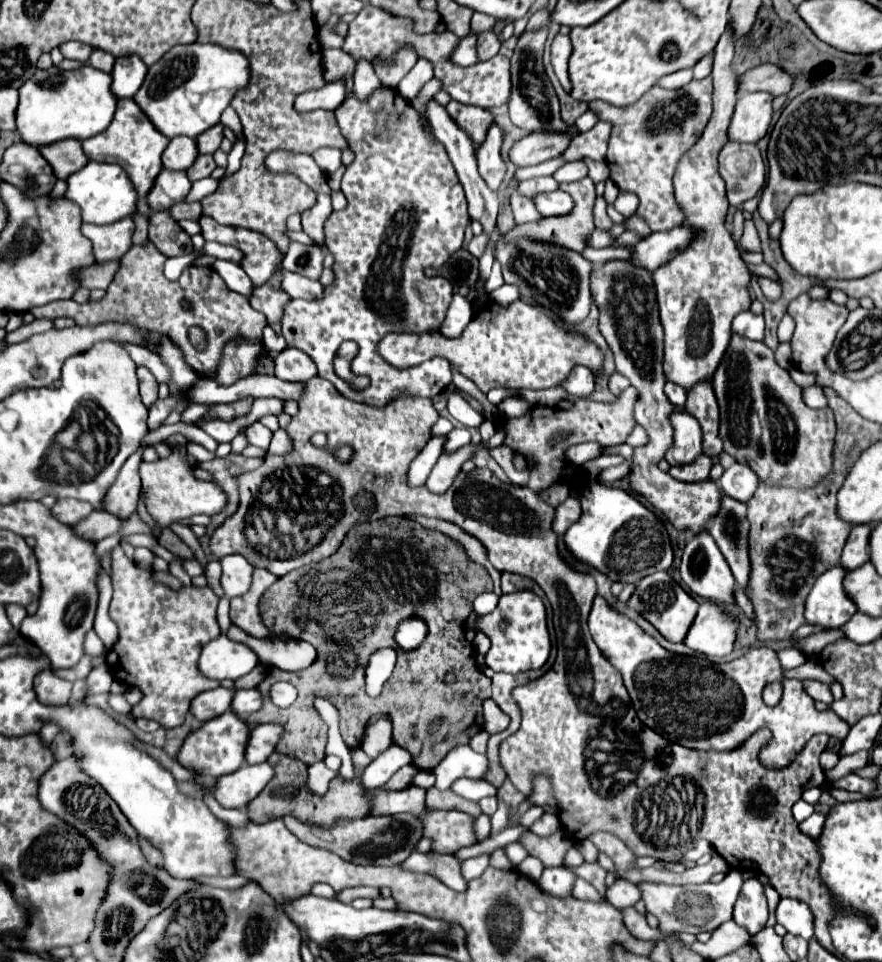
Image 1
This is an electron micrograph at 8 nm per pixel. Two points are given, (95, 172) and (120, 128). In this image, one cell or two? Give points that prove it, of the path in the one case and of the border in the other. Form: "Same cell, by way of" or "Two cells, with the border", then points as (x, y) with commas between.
Two cells, with the border (90, 160), (116, 163), (127, 172), (139, 196), (137, 211)

